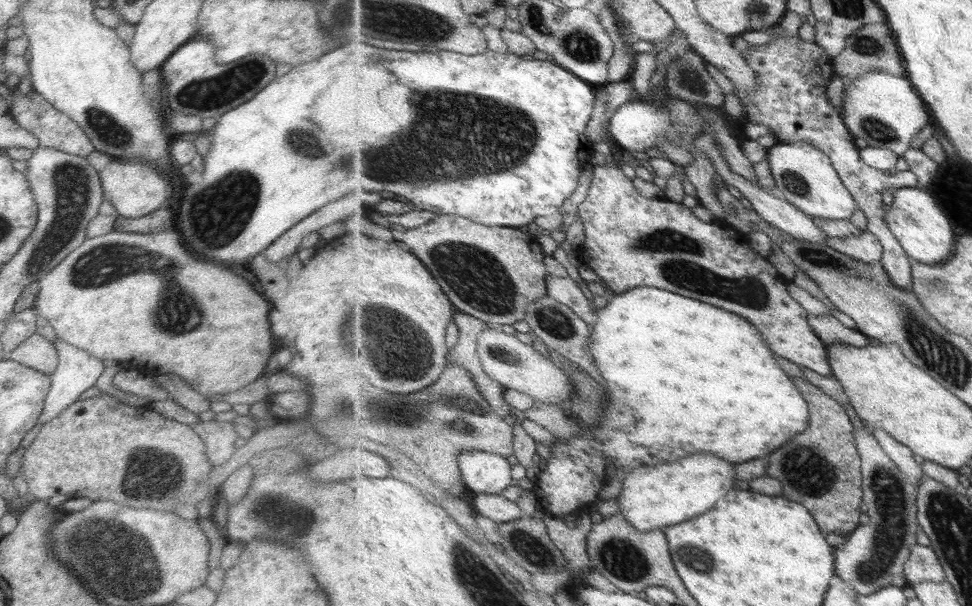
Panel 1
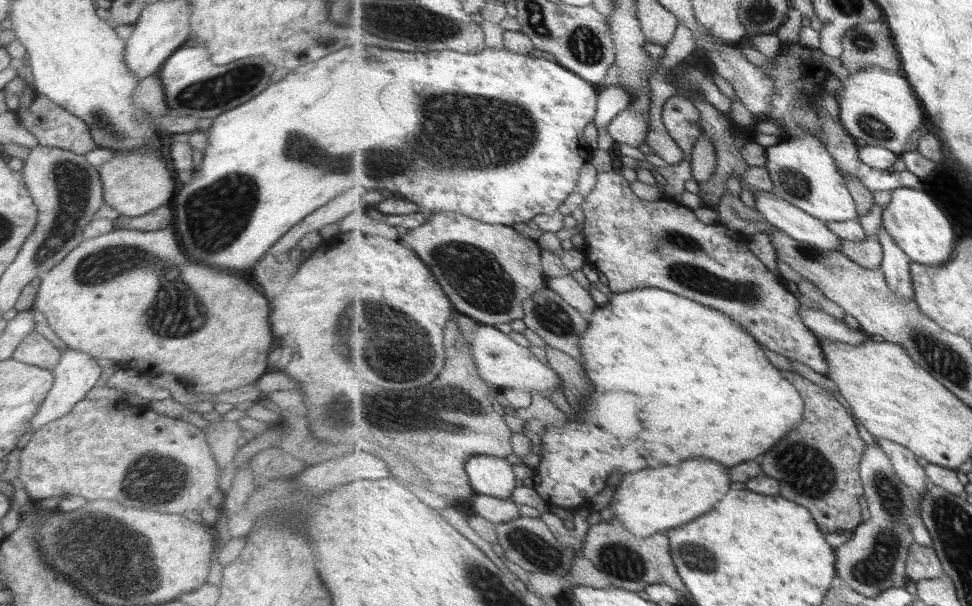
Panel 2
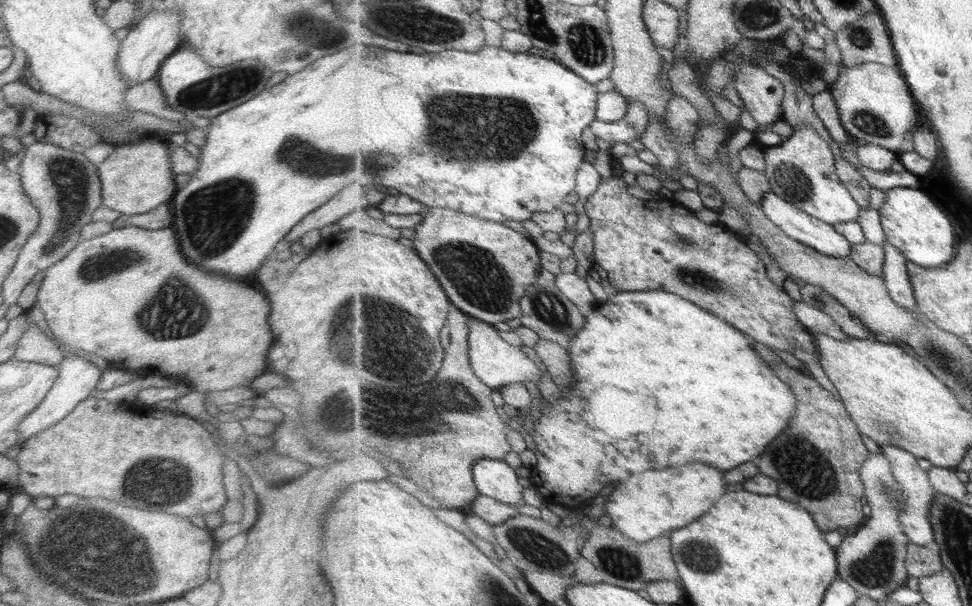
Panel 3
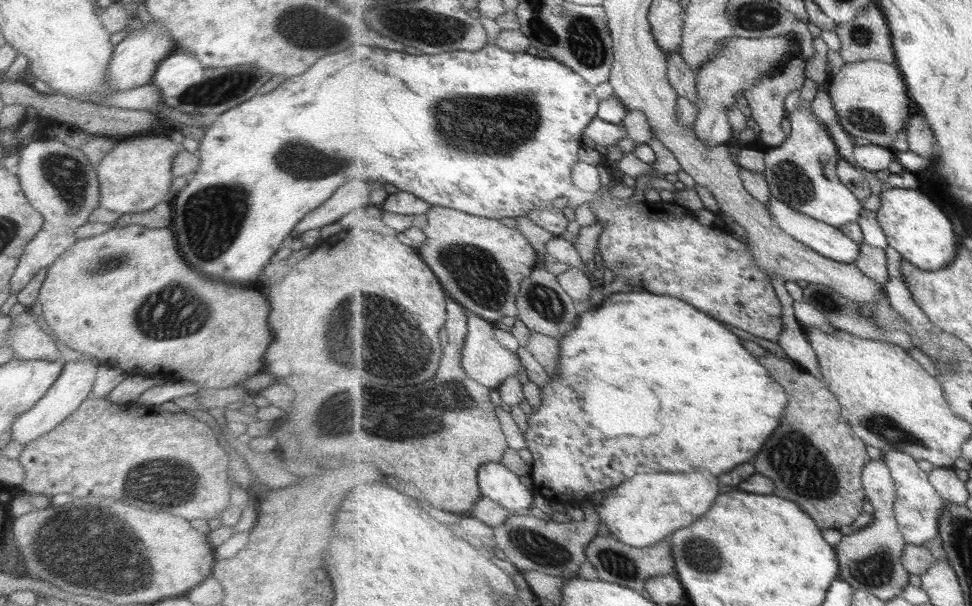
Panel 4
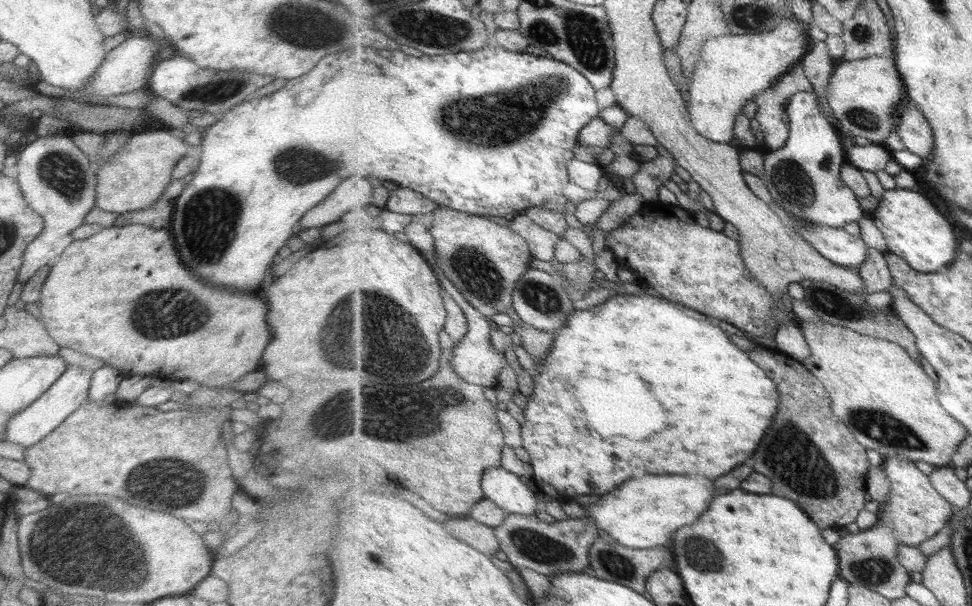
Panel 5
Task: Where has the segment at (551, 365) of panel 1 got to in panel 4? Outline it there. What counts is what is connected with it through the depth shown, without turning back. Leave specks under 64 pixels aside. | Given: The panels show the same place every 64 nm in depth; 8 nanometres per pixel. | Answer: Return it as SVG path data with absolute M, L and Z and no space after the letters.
M467 309L467 314L469 332L462 355L462 366L469 378L491 390L498 390L509 375L523 376L525 371L521 365L521 358L515 352L513 353L499 344L495 334L493 334L495 327L493 322L485 320L469 309Z

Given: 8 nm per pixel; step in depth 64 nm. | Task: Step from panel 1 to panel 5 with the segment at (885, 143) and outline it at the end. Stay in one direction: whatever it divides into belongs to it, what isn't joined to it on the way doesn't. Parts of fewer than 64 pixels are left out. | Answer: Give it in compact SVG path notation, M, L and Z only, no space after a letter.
M874 56L861 61L844 61L834 70L827 86L827 99L833 108L841 128L851 136L862 136L873 143L884 144L885 140L897 130L897 119L901 103L909 99L909 87L905 84L901 71L897 70L896 57Z

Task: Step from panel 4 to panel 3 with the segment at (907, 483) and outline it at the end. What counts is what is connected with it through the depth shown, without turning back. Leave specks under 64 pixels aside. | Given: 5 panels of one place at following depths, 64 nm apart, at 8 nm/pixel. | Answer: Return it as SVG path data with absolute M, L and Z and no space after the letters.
M885 446L881 449L885 455L888 455L894 466L894 474L897 480L900 482L900 486L903 487L904 496L906 497L907 505L905 505L905 513L901 515L901 522L904 523L905 534L912 539L912 542L918 545L933 546L935 541L935 531L933 531L933 525L929 521L929 510L931 510L931 504L933 504L936 498L935 488L932 486L928 471L923 470L919 466L919 460L915 454L903 450L903 448L897 448L897 446Z

